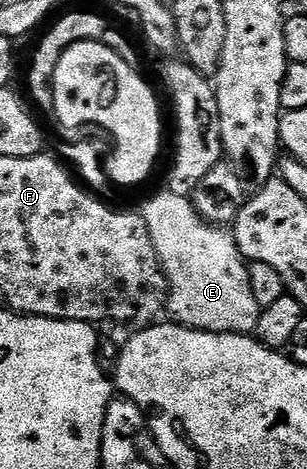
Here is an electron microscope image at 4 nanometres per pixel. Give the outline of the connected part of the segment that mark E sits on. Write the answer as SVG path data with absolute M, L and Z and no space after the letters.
M168 191L155 194L139 209L139 216L145 220L165 280L169 282L167 309L173 312L172 320L212 333L256 334L262 307L255 303L249 267L232 232L204 221L189 197Z

